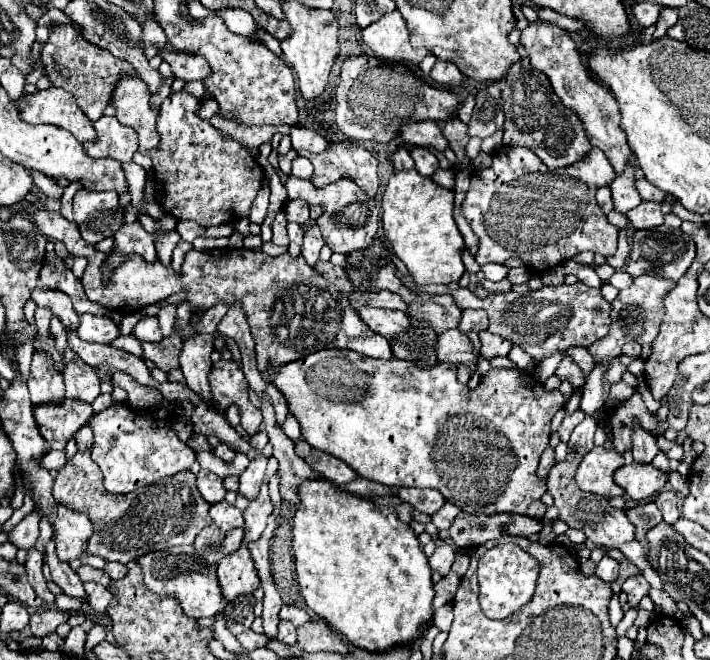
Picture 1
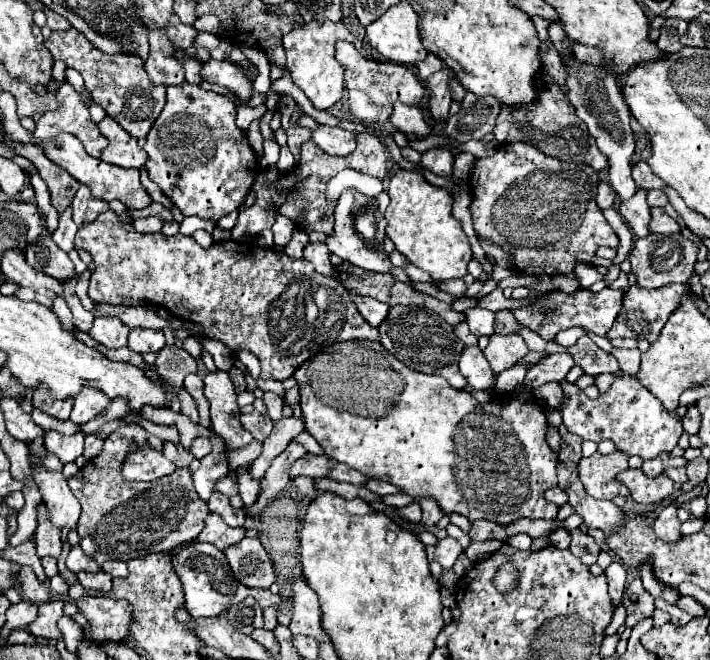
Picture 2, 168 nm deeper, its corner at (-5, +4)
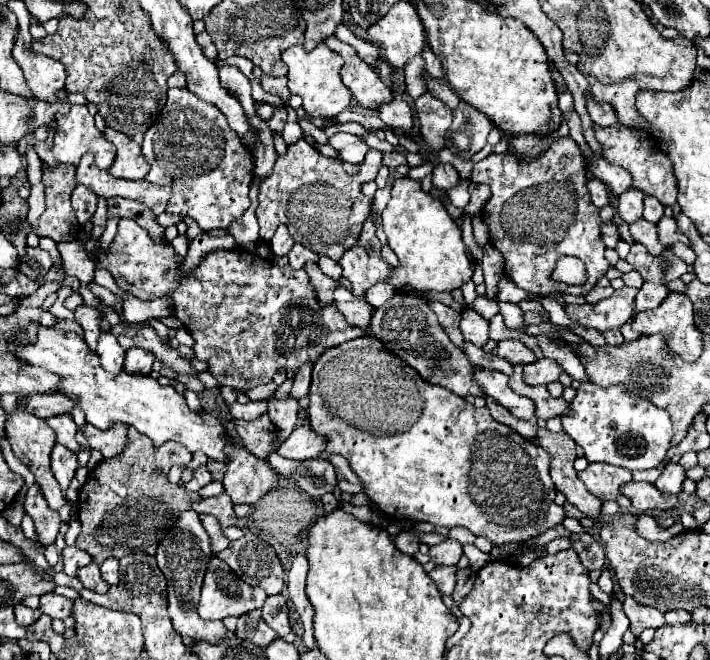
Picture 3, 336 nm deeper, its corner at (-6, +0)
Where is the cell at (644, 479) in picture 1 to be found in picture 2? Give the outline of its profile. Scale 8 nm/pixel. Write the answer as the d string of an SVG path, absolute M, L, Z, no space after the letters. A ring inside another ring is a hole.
M627 468L619 474L619 482L625 484L631 492L631 498L639 504L653 504L663 498L669 498L673 492L673 482L659 474L659 478L647 478L641 468Z

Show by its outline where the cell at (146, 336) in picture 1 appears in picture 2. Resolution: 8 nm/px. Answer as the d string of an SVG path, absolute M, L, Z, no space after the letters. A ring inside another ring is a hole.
M133 328L129 334L129 348L135 352L159 352L165 346L165 336L161 330Z

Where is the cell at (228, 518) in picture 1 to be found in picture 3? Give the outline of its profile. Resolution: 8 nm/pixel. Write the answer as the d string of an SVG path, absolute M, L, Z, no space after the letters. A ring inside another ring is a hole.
M220 494L220 496L214 496L214 498L206 498L206 500L200 500L200 502L194 502L192 504L192 510L196 510L198 514L212 514L220 520L220 526L222 528L228 528L228 526L234 526L236 524L236 514L232 510L232 500L228 498L228 494Z

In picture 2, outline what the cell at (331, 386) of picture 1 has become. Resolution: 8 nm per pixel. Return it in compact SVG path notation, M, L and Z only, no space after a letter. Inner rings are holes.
M347 340L347 342L337 342L335 352L319 352L315 358L309 358L295 370L293 378L297 380L299 392L301 392L301 410L303 410L303 422L305 430L323 446L325 454L329 458L335 458L337 462L343 462L355 470L359 470L367 478L379 478L387 480L399 488L403 488L405 494L411 494L415 500L419 496L435 496L443 512L457 512L467 516L471 522L475 520L491 520L499 524L509 524L517 518L545 518L551 520L557 516L557 506L549 504L543 498L543 492L551 486L557 486L557 454L549 448L547 444L547 434L549 434L549 422L547 422L547 410L535 400L523 400L517 396L505 396L505 398L493 398L487 404L479 404L471 392L467 390L455 390L449 386L449 382L441 376L435 374L423 374L417 370L407 368L401 364L397 358L393 358L379 342L369 342L369 340Z

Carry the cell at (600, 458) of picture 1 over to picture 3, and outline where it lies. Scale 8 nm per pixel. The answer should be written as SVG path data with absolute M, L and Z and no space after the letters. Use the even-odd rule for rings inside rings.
M588 464L586 470L582 470L580 480L586 484L586 488L598 496L600 500L614 500L618 502L620 510L626 512L630 508L630 500L620 494L620 486L632 480L632 472L624 470L620 466L612 464Z

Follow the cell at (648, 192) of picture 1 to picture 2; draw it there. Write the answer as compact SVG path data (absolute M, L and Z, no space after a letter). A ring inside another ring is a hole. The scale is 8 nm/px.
M649 190L647 192L647 204L653 208L653 206L665 206L669 200L667 200L667 194L663 190Z

